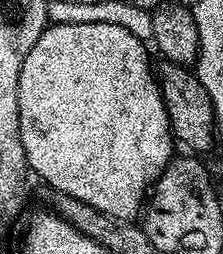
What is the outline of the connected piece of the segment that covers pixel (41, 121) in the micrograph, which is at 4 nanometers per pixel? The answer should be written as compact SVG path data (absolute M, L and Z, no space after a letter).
M114 23L49 24L38 39L38 43L34 43L30 55L26 55L26 63L22 63L22 75L18 75L18 115L22 131L22 147L26 147L29 170L35 176L37 173L47 188L70 195L74 199L82 199L82 203L90 203L90 207L123 221L129 220L133 216L131 213L141 212L142 198L149 192L150 183L155 182L158 174L164 170L165 164L174 156L172 150L174 138L172 129L166 123L160 82L157 74L153 72L154 65L148 62L146 54L140 53L140 45L142 45L141 37L125 29L116 28Z

